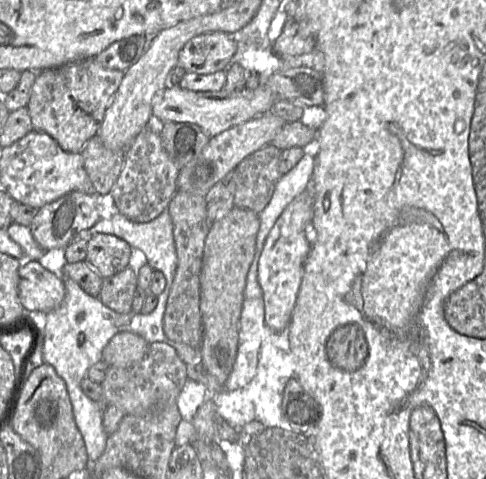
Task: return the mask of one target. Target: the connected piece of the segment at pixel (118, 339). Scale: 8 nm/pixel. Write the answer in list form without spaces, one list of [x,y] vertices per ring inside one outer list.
[[[122,331],[115,334],[102,351],[102,360],[110,367],[131,367],[141,361],[149,343],[140,335]]]

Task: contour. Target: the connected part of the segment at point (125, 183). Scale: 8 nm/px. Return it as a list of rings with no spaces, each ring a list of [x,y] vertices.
[[[145,127],[126,149],[123,168],[110,190],[119,213],[137,223],[157,218],[168,208],[177,191],[179,170],[162,146],[160,134]]]

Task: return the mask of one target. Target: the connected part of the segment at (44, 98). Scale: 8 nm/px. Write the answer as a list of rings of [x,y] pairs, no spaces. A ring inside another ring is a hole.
[[[93,58],[39,71],[27,104],[33,130],[47,133],[66,152],[81,152],[86,143],[98,133],[105,111],[123,77],[123,71],[105,68]]]

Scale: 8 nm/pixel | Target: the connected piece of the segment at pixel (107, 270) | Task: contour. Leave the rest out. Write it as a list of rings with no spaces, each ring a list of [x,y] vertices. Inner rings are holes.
[[[95,233],[87,242],[85,261],[102,278],[110,277],[128,267],[131,249],[125,240],[115,235]]]

